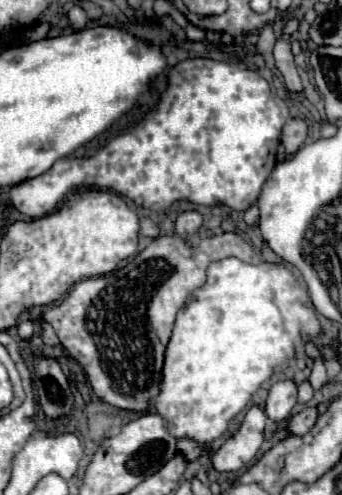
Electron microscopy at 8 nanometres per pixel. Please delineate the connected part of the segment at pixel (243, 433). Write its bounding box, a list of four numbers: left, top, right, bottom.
[213,406,265,472]

